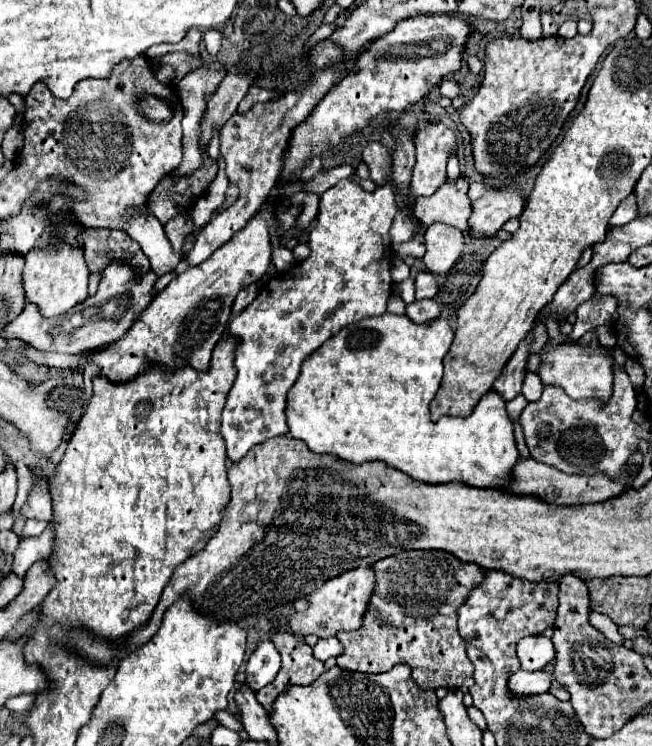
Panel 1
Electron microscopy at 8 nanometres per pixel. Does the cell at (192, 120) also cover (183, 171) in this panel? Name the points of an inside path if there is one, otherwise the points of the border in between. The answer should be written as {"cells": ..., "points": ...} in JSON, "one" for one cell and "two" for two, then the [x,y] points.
{"cells":"one","points":[[184,169]]}

